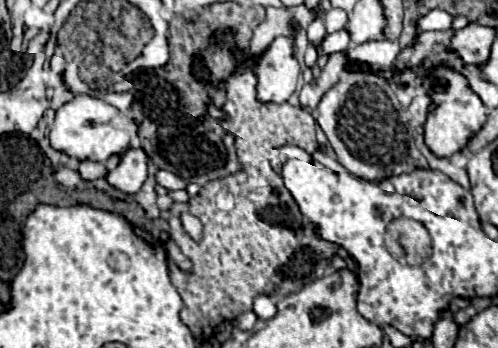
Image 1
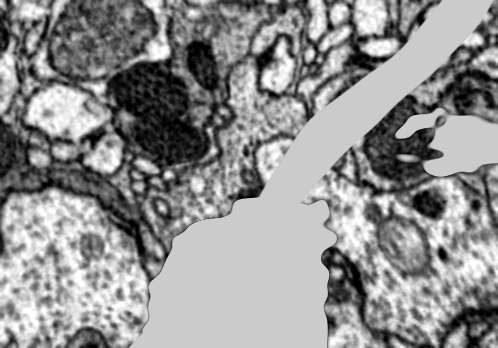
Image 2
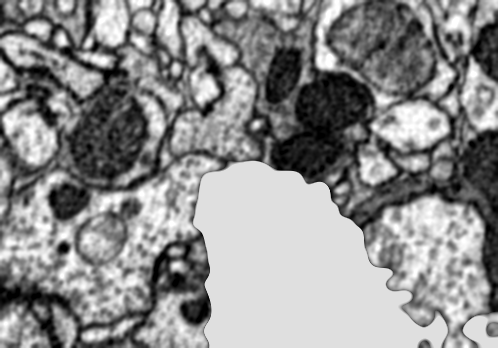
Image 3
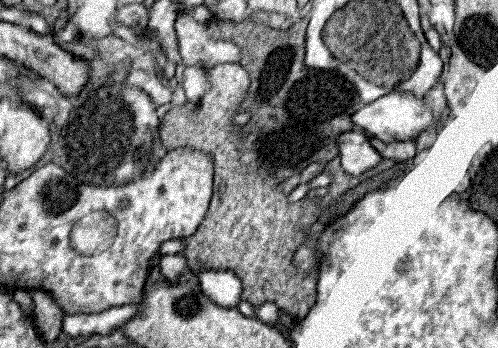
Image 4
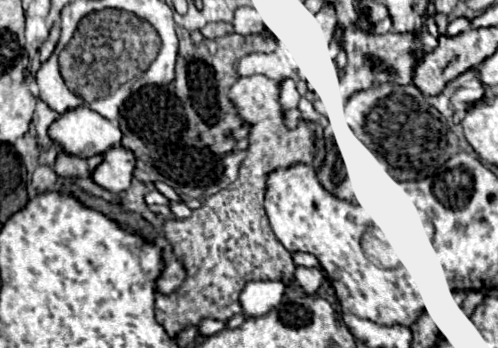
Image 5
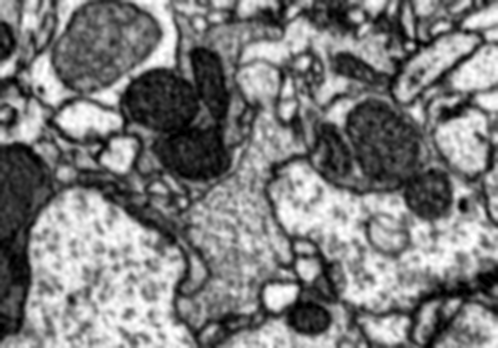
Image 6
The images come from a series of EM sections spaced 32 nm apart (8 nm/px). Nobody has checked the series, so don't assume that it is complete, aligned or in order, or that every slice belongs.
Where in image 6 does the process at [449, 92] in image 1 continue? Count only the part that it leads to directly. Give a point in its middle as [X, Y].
[464, 138]

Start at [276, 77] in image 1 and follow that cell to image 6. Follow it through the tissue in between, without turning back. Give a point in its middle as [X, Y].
[288, 92]

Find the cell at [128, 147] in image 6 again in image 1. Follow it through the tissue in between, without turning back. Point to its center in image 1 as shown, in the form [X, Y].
[131, 175]

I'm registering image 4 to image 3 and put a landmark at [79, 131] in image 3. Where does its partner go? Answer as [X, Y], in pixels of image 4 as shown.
[70, 125]

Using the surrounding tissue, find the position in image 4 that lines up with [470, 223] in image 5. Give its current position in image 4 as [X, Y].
[34, 229]

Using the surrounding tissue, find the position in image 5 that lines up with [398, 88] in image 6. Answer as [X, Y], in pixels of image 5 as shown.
[423, 82]

